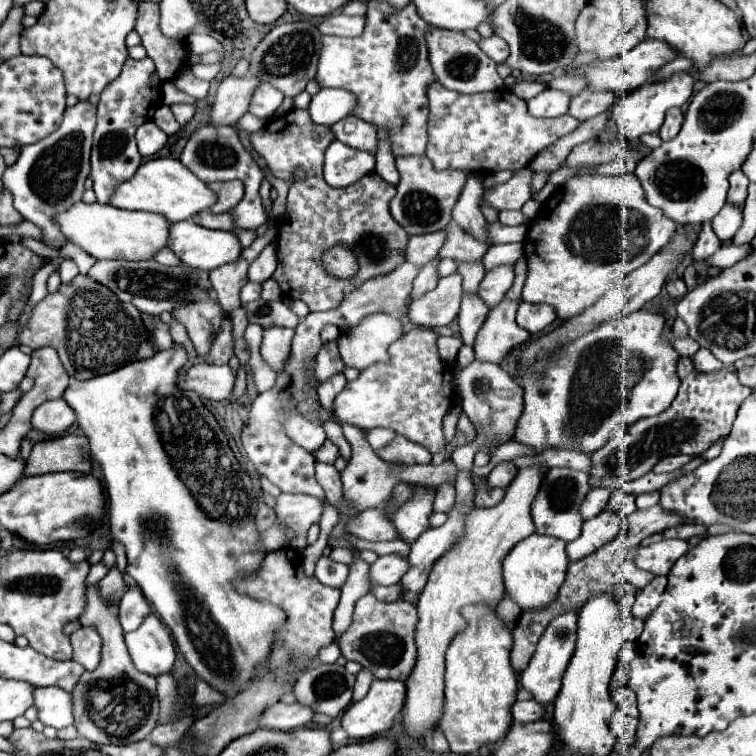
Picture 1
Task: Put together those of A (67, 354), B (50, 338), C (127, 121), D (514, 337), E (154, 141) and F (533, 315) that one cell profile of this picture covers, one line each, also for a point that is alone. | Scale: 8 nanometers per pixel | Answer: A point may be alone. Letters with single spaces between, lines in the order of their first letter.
A B
C
D
E
F

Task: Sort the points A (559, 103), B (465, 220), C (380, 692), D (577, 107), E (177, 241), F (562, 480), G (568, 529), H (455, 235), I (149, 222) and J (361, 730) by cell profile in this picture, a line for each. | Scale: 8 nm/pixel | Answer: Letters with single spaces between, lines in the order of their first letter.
A
B
C J
D
E
F G
H
I

